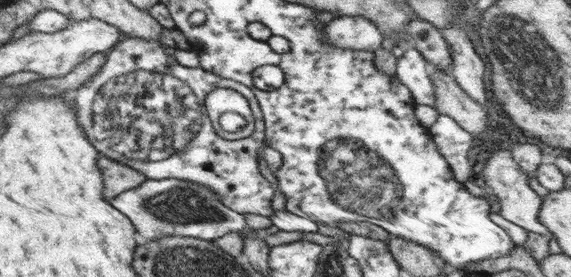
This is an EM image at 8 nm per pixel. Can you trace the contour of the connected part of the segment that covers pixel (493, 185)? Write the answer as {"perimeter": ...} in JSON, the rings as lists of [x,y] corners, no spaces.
{"perimeter":[[[503,147],[496,149],[491,157],[486,161],[483,169],[483,178],[486,188],[489,189],[500,202],[499,215],[520,227],[523,227],[528,232],[544,235],[548,239],[554,239],[554,234],[540,223],[539,214],[542,207],[543,198],[540,197],[529,185],[528,175],[526,171],[522,171],[522,167],[518,167],[512,151]]]}

